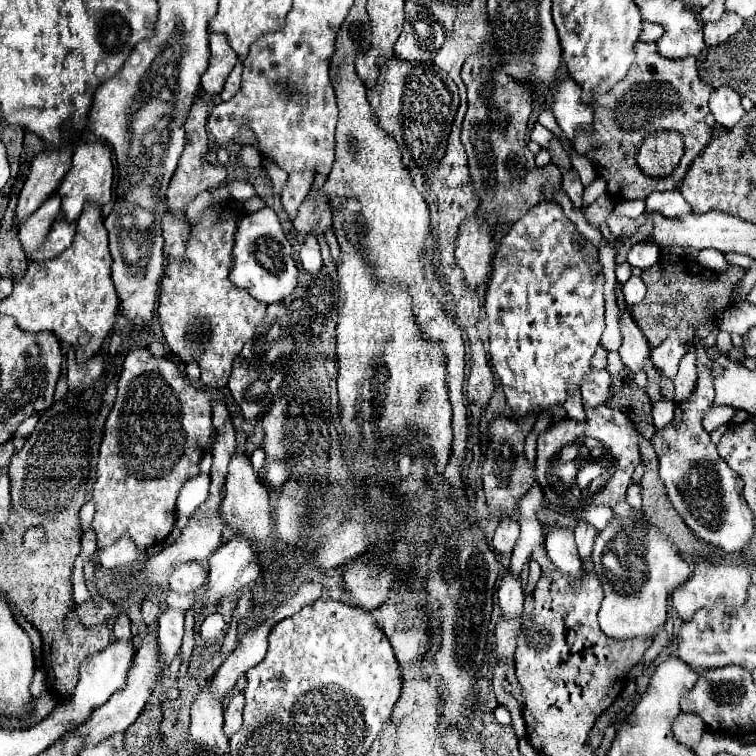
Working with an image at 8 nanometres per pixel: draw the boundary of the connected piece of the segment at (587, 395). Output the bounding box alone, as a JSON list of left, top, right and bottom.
[582,370,610,406]

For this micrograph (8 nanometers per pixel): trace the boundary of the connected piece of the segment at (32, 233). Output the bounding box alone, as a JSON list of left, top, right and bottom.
[18,194,60,256]

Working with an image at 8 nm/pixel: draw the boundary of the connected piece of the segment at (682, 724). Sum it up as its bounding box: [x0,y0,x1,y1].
[672,714,706,748]

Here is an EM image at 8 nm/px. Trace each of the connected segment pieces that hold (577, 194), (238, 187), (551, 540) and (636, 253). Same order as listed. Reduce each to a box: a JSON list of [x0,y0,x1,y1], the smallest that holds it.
[[562,168,584,208],[226,178,256,202],[546,526,582,576],[628,244,660,268]]

